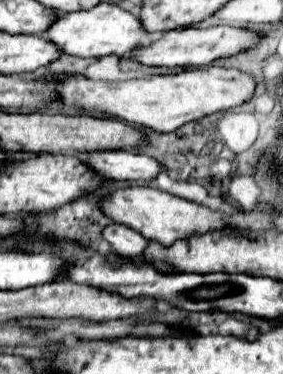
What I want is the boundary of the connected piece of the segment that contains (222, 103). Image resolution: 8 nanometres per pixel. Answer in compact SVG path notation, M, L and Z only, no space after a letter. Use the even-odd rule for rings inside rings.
M218 66L186 68L176 74L160 74L152 78L136 78L124 82L90 80L80 74L50 74L50 76L38 76L38 80L52 82L58 100L64 106L108 114L112 118L124 120L126 124L142 126L154 132L172 132L182 124L198 120L206 114L240 106L254 92L254 80L248 74Z

